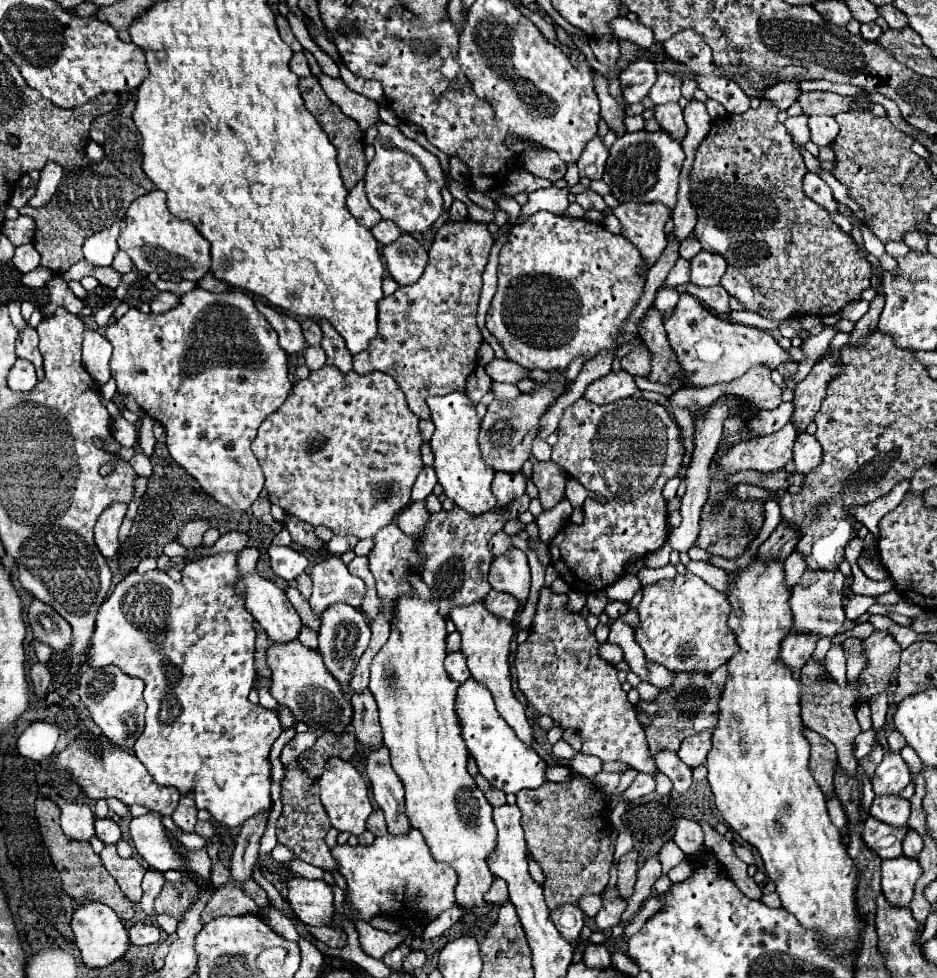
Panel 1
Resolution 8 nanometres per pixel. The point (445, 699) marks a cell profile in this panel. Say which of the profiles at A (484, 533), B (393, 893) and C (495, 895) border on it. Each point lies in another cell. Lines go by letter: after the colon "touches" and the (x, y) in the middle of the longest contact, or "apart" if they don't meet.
A: touches (430, 593)
B: touches (439, 861)
C: touches (489, 890)

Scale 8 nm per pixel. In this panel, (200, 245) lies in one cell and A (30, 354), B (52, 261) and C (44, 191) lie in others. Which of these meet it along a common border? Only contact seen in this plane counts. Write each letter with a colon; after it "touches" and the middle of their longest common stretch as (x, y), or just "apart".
A: apart
B: touches (130, 203)
C: apart

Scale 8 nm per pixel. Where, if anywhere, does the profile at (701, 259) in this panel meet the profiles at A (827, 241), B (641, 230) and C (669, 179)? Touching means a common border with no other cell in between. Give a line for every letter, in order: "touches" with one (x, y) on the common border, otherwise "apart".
A: touches (724, 260)
B: apart
C: apart

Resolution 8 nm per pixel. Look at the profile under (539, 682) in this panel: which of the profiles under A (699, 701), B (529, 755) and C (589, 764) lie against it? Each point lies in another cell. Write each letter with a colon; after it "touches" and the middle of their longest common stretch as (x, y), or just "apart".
A: touches (647, 743)
B: apart
C: touches (592, 755)

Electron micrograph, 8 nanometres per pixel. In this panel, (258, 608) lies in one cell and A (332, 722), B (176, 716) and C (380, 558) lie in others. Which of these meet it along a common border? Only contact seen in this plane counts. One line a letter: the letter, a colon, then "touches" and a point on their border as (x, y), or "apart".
A: touches (283, 642)
B: touches (241, 590)
C: apart

